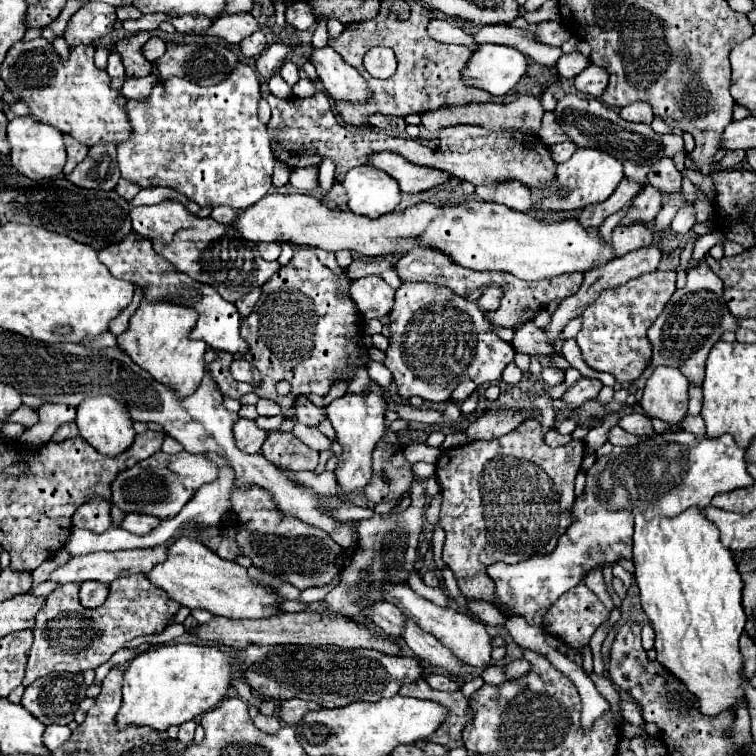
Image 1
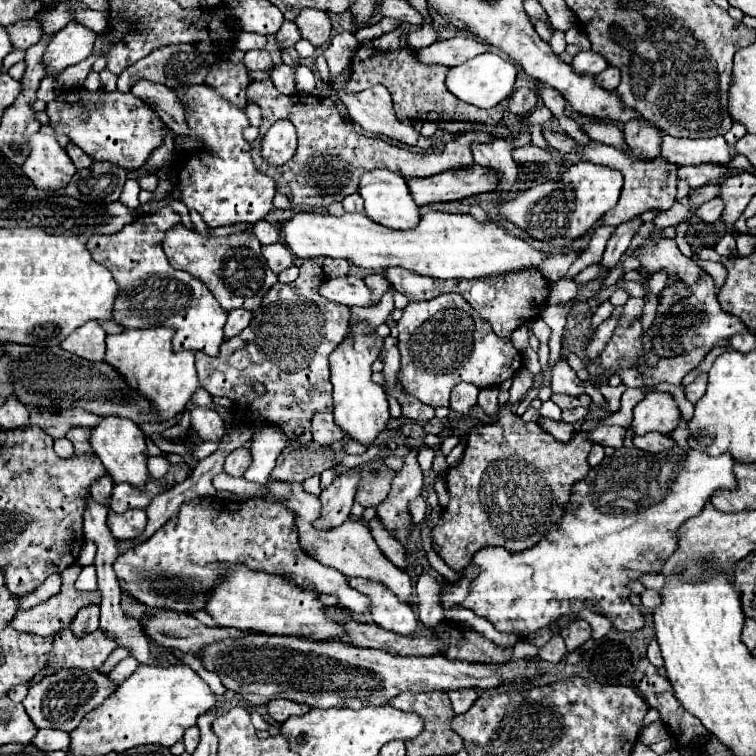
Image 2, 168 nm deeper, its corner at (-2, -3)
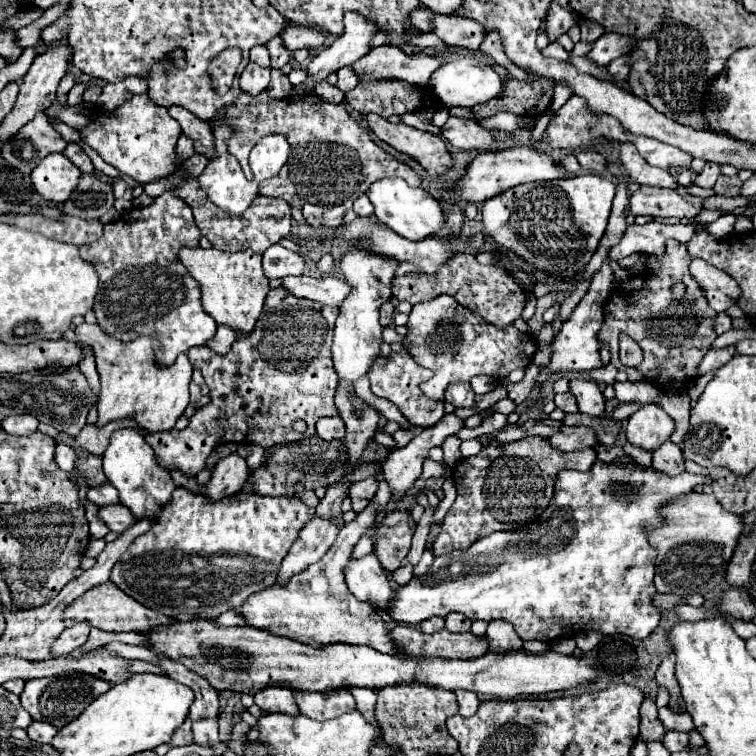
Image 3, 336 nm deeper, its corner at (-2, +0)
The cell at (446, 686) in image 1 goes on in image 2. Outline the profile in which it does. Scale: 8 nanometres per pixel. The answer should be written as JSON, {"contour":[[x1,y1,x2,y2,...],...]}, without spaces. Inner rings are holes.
{"contour":[[462,688,462,690,448,692,448,696,450,696,450,700,452,700,454,712,456,712,456,714,464,714,464,712,468,712,470,706,476,702,476,698,478,698,478,690]]}

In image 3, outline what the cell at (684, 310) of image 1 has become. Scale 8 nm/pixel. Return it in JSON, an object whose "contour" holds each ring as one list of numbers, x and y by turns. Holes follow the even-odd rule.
{"contour":[[718,313,718,315,714,317,714,333,716,333,716,335,722,335,722,333,726,333,728,329,732,329,732,319,730,319,726,313]]}

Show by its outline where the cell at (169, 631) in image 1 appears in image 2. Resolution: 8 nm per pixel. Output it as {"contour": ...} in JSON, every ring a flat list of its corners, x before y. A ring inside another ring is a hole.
{"contour":[[62,670,30,686,28,696,22,704,36,728,58,728,64,732,72,732,90,710,94,710,114,692,114,688,118,688,118,684,112,682,108,676,100,674,98,670]]}

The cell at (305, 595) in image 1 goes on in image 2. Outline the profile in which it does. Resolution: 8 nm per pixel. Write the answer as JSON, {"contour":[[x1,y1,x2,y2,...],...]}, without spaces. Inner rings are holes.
{"contour":[[350,578,350,586,370,600,372,620,384,628,402,636,416,634,416,620,410,604,398,600,384,584,366,578]]}

